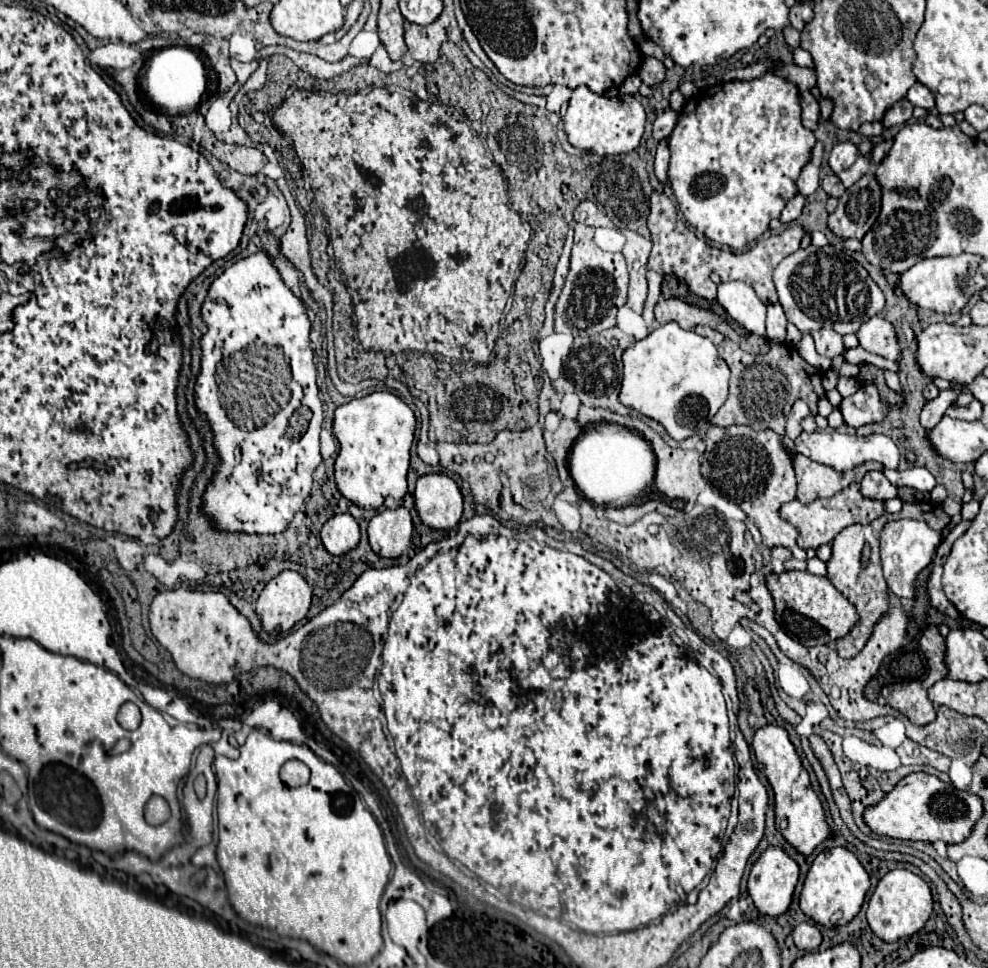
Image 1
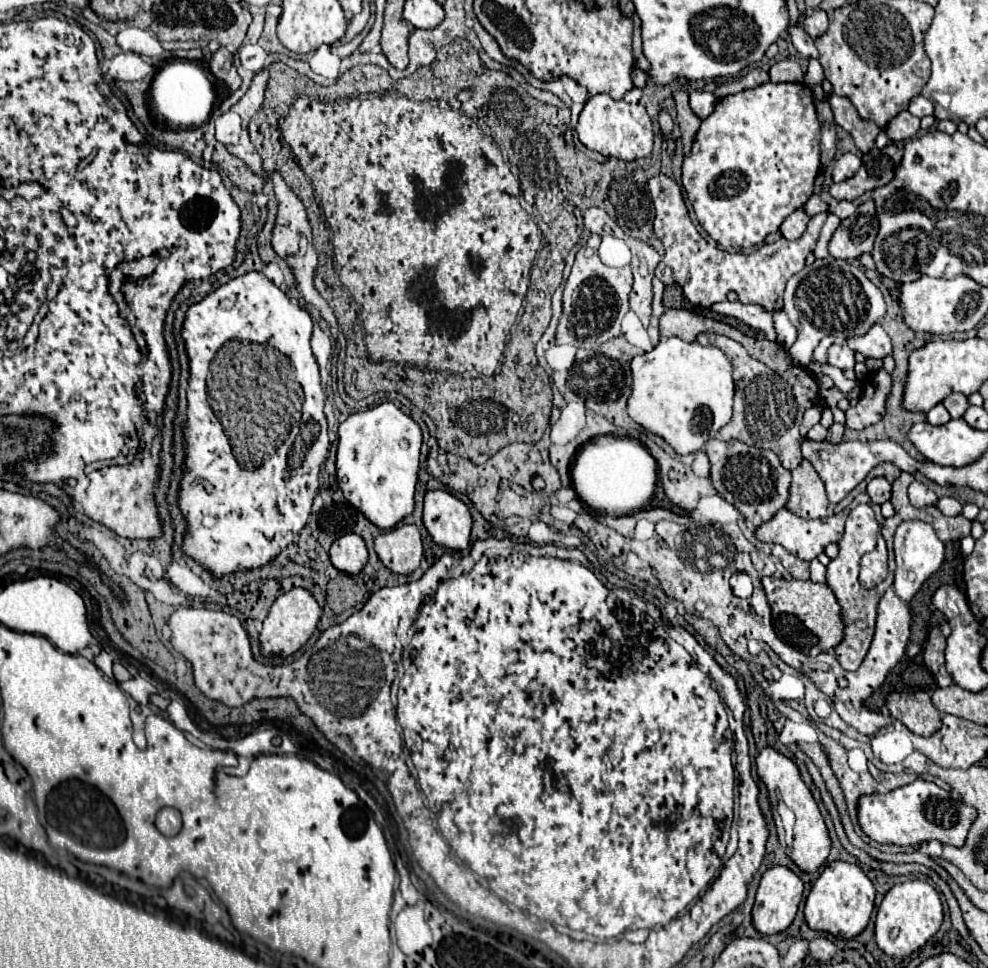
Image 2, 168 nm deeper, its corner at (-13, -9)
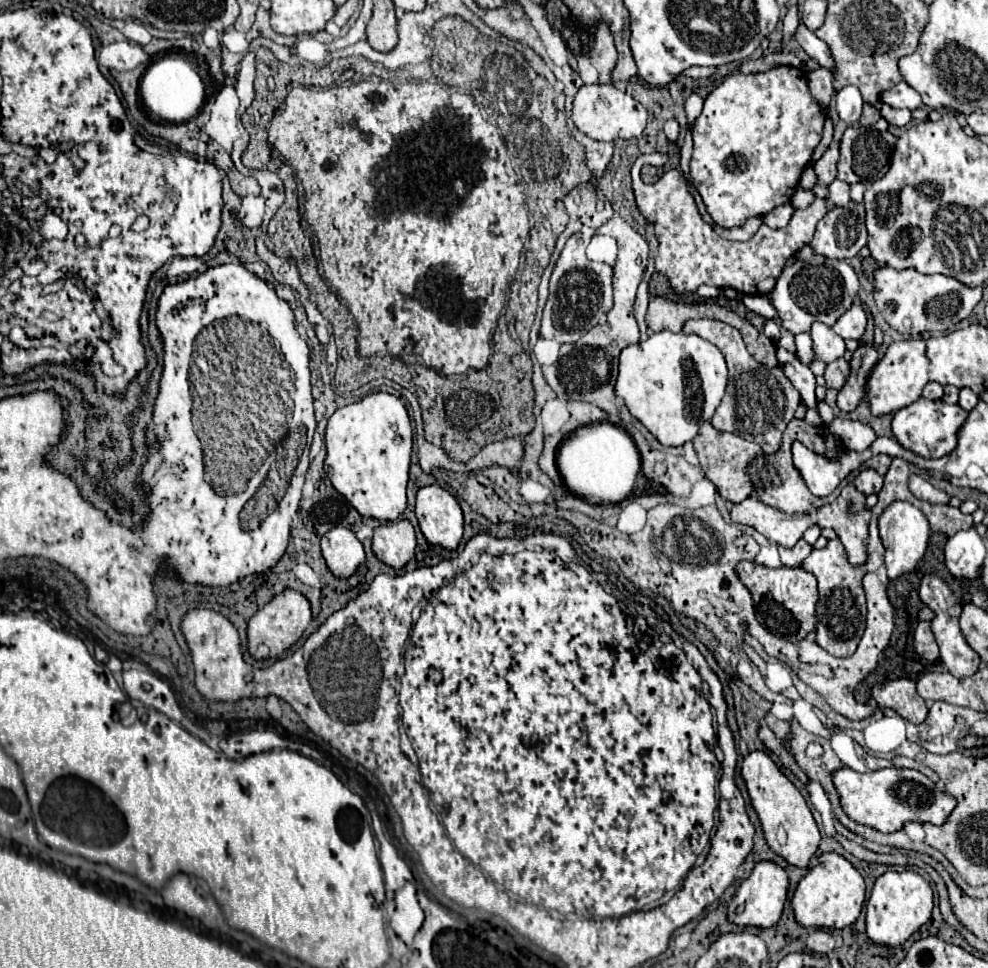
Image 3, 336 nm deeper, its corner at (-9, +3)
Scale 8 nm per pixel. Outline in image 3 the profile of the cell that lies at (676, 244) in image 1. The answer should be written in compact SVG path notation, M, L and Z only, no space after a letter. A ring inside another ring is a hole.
M666 153L640 155L632 165L632 189L638 211L648 223L654 225L656 239L660 243L656 255L656 271L668 277L674 293L694 293L702 283L714 285L718 289L732 287L738 293L746 295L770 293L784 269L784 263L812 241L816 223L828 213L824 199L816 199L808 209L794 211L790 223L782 229L770 229L768 225L760 225L760 229L748 241L728 241L716 235L714 229L702 221L698 207L688 193L678 169L662 173L656 183L642 181L640 171L644 165L664 167L666 161Z

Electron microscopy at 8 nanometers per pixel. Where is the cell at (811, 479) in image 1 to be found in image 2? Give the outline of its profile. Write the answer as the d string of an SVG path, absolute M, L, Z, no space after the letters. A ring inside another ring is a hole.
M806 459L792 471L792 489L788 499L788 509L804 519L818 519L818 517L830 517L845 509L856 497L857 492L865 492L868 483L879 476L881 465L872 469L866 478L842 501L842 503L830 503L826 499L826 487L822 479L818 479L818 473L814 471L814 465Z

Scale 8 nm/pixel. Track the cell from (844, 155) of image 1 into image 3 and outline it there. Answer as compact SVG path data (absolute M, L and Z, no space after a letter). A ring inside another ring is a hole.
M830 147L816 163L814 163L814 173L816 173L816 185L830 185L836 179L836 163L838 163L838 149Z

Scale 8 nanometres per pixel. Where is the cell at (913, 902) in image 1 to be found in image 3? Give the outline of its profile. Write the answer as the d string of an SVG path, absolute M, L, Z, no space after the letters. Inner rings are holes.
M886 871L876 879L866 905L866 935L878 945L898 947L930 919L932 907L934 893L922 875L914 871Z

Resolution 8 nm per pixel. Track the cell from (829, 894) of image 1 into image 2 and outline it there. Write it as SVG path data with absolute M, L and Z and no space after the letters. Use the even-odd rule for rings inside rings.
M832 861L814 881L810 895L806 897L804 915L810 929L824 931L834 937L840 935L844 939L852 939L858 933L862 933L864 927L868 925L874 909L874 897L876 897L876 889L872 881L864 875L864 871L856 863Z

